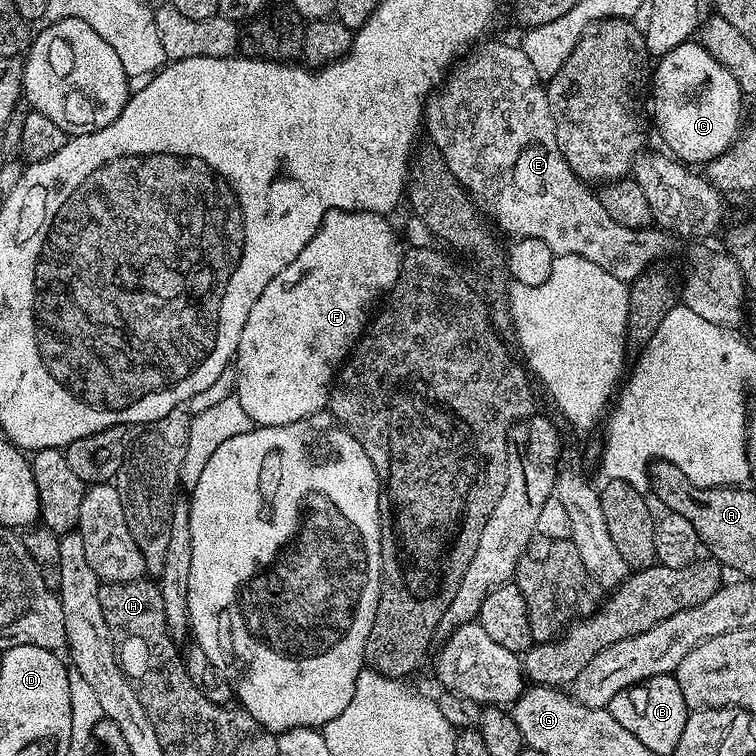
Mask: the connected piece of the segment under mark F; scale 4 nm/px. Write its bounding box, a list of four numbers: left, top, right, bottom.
[234,212,402,426]

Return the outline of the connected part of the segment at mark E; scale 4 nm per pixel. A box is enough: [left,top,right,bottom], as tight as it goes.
[423,43,674,282]

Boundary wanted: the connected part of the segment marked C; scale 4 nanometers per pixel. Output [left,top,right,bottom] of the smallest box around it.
[650,42,742,166]

